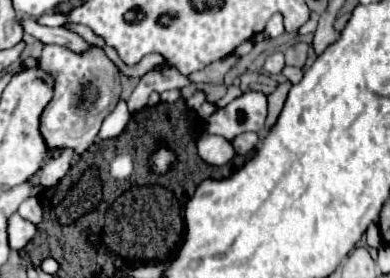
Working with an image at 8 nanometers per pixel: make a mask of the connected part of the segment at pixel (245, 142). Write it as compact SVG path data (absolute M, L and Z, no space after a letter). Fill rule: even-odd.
M245 132L233 140L233 148L239 156L245 156L249 150L253 150L259 144L259 136L255 132Z

